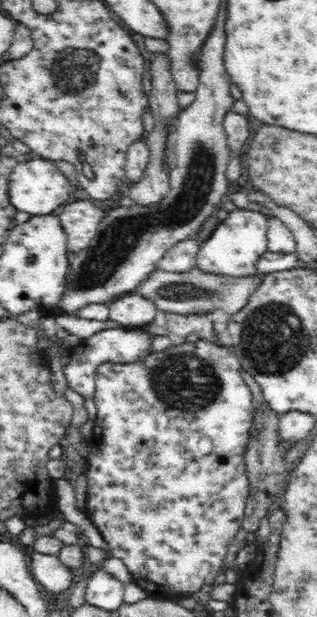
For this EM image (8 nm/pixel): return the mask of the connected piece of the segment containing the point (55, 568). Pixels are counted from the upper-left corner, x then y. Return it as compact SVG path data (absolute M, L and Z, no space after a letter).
M32 551L30 568L33 577L47 590L53 593L64 593L72 586L77 578L71 569L66 566L57 556L45 555Z

